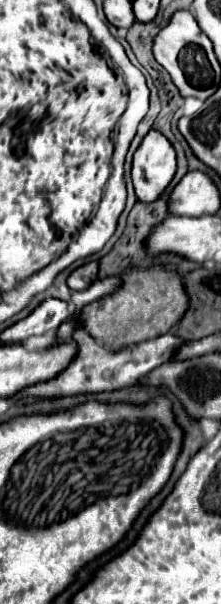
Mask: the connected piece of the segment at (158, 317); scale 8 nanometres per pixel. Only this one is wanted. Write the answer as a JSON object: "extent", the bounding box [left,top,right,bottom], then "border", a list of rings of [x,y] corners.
{"extent":[57,268,187,348],"border":[[[133,268],[127,270],[121,278],[123,284],[115,294],[83,306],[79,316],[71,316],[67,322],[63,322],[57,328],[57,340],[71,340],[75,328],[81,326],[91,338],[113,348],[123,348],[163,336],[175,322],[181,320],[183,312],[187,310],[187,294],[183,290],[181,278],[173,268]]]}

